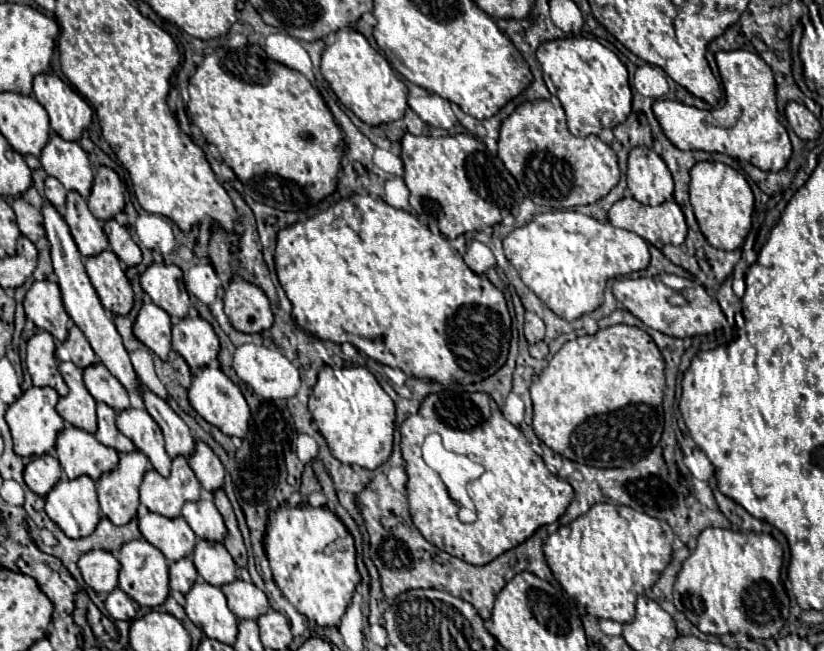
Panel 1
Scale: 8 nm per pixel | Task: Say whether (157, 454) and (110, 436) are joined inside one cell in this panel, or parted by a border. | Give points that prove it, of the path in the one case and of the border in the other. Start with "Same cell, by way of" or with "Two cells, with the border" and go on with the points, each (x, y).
Two cells, with the border (117, 412), (117, 417), (115, 418), (117, 428), (126, 437), (129, 437), (130, 441), (134, 442), (137, 450)

